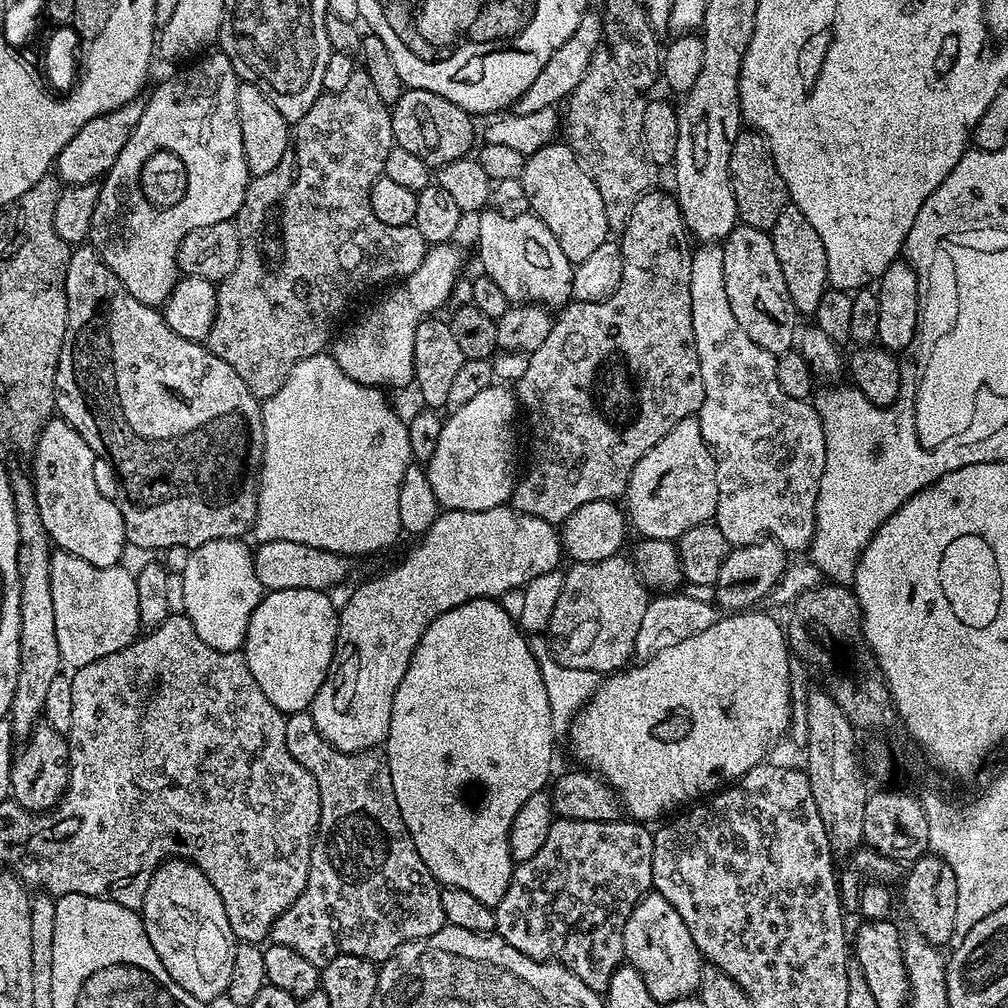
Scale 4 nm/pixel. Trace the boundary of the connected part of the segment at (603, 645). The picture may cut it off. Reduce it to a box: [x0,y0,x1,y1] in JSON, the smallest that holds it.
[546,554,650,674]

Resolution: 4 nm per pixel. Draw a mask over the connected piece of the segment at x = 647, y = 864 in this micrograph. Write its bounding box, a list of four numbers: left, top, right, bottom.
[494,818,653,993]

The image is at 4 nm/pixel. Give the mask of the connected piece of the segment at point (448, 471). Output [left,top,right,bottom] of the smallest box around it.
[426,386,518,512]

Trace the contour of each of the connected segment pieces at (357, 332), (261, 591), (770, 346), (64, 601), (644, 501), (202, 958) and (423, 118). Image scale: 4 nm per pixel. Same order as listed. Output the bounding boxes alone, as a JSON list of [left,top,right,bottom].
[[331,242,464,390],[182,538,266,652],[722,223,798,354],[50,550,142,670],[626,416,718,541],[142,858,234,1002],[390,88,473,170]]

